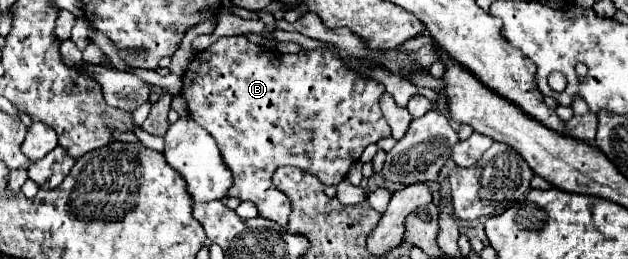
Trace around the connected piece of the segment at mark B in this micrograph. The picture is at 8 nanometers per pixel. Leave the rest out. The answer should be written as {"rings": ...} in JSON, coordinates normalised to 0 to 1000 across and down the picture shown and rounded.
{"rings":[[[387,135],[352,143],[309,216],[290,317],[293,332],[287,363],[299,394],[303,456],[344,541],[350,595],[369,664],[369,718],[363,757],[404,780],[414,834],[449,873],[459,865],[462,772],[455,749],[436,726],[433,672],[439,649],[475,641],[503,680],[519,718],[541,710],[586,556],[621,525],[621,486],[615,479],[602,409],[602,378],[611,355],[611,332],[599,309],[576,301],[564,270],[554,270],[522,193],[449,208],[401,170]]]}

